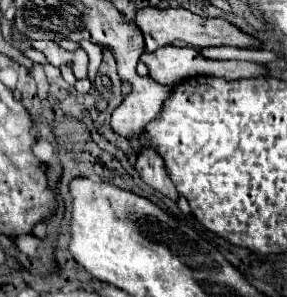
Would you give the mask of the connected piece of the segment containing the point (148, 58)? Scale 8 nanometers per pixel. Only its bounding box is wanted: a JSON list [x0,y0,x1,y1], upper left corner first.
[140,46,266,86]

